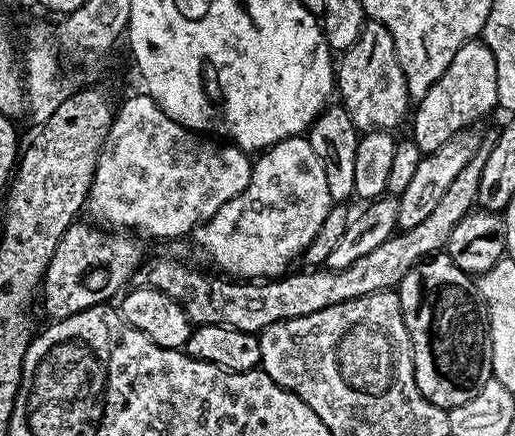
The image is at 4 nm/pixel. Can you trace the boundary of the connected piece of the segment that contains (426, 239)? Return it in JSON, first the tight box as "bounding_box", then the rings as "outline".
{"bounding_box":[134,144,490,335],"outline":[[[480,144],[473,159],[469,159],[469,163],[461,167],[461,175],[457,175],[457,179],[449,183],[445,195],[441,195],[441,203],[437,203],[437,207],[433,207],[433,211],[429,211],[428,217],[417,223],[417,227],[396,232],[389,239],[385,239],[381,247],[369,251],[369,255],[361,255],[357,263],[349,263],[349,267],[344,269],[315,267],[310,271],[303,271],[307,273],[291,271],[274,279],[248,283],[243,279],[228,279],[223,275],[210,277],[207,273],[197,273],[179,261],[148,260],[136,272],[134,284],[169,295],[169,299],[173,299],[185,311],[192,326],[220,325],[256,335],[278,321],[313,315],[313,311],[321,311],[349,299],[394,290],[417,262],[425,261],[440,252],[446,246],[449,235],[453,235],[453,227],[457,227],[457,223],[461,223],[461,219],[465,219],[465,215],[476,208],[481,171],[485,171],[485,159],[489,159],[490,150],[490,144]]]}

